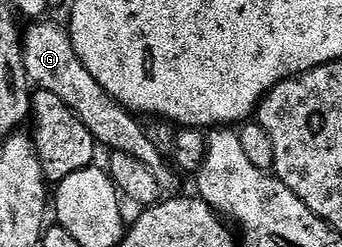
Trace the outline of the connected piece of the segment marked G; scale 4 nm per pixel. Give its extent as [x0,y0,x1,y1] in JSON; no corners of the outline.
[23,20,178,191]

